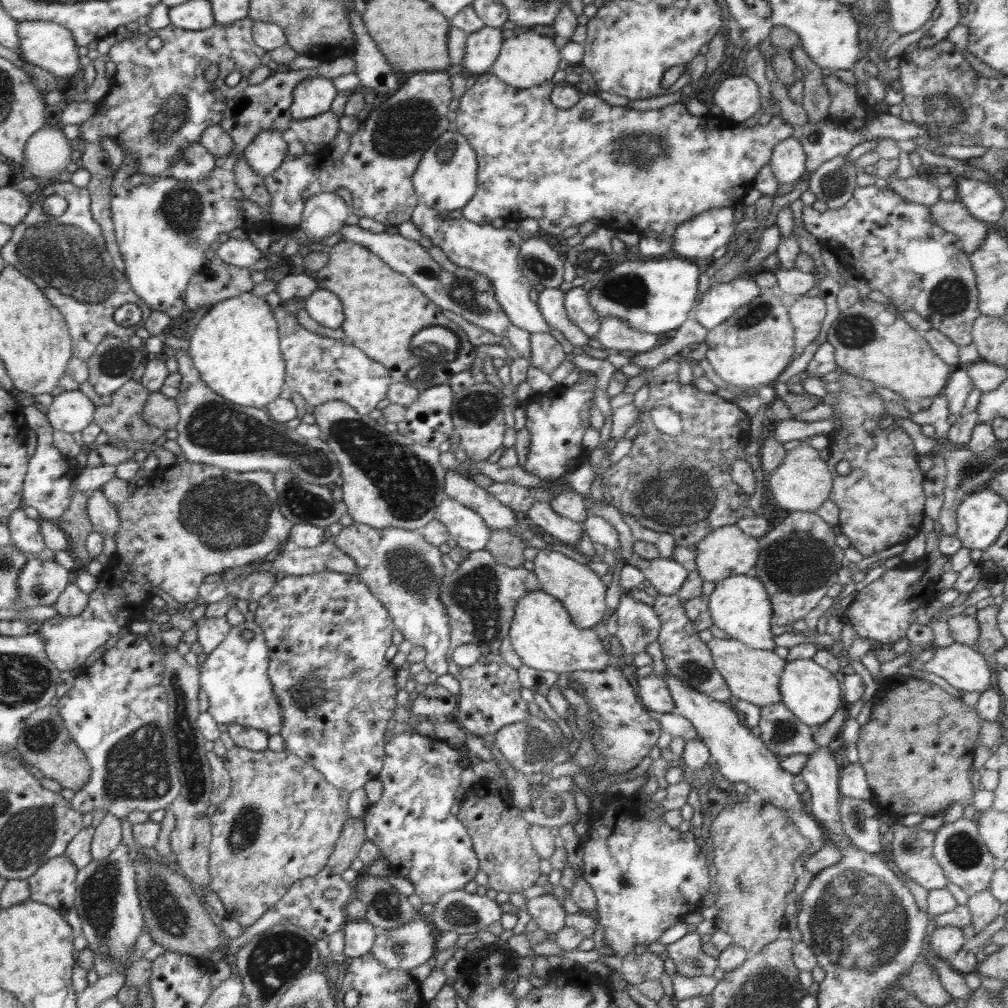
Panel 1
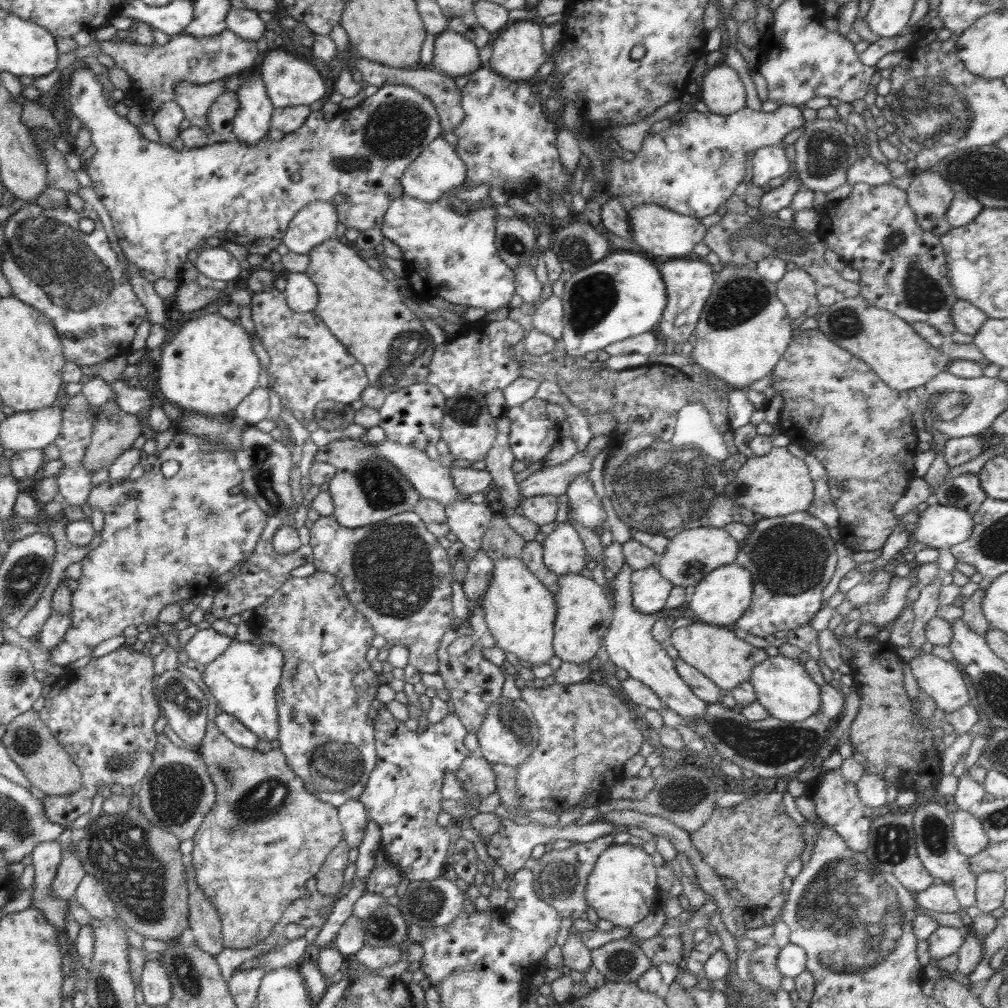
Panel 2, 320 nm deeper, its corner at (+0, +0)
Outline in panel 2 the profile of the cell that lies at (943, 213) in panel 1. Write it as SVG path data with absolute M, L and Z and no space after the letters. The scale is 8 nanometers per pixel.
M922 173L913 179L907 190L907 202L916 216L916 223L935 236L946 235L952 230L946 212L956 192L938 173Z

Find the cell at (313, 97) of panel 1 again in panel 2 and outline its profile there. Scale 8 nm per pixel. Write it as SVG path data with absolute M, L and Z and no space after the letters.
M270 45L269 49L262 55L260 59L260 74L268 96L272 104L276 108L286 108L300 105L308 105L318 102L324 94L326 94L326 86L324 85L323 74L319 70L319 66L305 59L294 51L273 49Z

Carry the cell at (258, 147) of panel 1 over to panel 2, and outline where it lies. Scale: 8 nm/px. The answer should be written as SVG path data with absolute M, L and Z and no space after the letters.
M246 73L244 78L245 82L235 91L239 107L233 118L232 135L248 146L266 138L275 106L260 75Z

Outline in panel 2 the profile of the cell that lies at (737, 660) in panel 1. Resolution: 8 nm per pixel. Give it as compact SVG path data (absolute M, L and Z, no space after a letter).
M694 621L687 626L673 630L671 641L682 661L702 672L703 676L712 680L720 689L727 691L750 682L755 666L762 664L769 657L762 648L756 648L736 637L731 627L709 625L700 621Z

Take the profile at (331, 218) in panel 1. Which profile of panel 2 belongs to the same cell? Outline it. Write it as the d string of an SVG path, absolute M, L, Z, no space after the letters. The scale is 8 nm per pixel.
M320 201L302 208L282 238L291 252L307 254L324 241L333 239L338 228L338 214L332 204Z

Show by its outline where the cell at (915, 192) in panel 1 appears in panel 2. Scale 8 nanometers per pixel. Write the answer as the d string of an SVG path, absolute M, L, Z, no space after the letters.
M870 155L858 157L855 164L846 173L846 181L850 185L882 186L882 184L892 184L893 180L894 178L891 176L888 166L884 163L879 163Z

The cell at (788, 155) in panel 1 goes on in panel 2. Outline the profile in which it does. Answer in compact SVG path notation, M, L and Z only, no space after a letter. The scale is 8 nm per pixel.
M780 144L758 148L754 151L752 158L753 185L763 187L772 179L785 177L785 174L789 172L789 165L790 162Z

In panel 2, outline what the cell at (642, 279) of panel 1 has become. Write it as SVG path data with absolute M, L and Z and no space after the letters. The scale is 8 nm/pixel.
M613 252L588 268L575 272L565 281L563 294L560 297L564 310L563 335L560 344L567 355L572 357L584 357L594 350L602 351L613 342L650 331L653 326L662 322L664 309L668 304L665 282L662 280L657 264L648 258L628 252L626 254Z

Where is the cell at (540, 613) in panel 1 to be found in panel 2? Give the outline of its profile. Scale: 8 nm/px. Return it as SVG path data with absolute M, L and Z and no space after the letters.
M502 557L494 560L493 575L481 598L486 624L497 648L515 654L529 666L548 664L554 653L554 623L557 613L553 594L530 572L522 559Z

